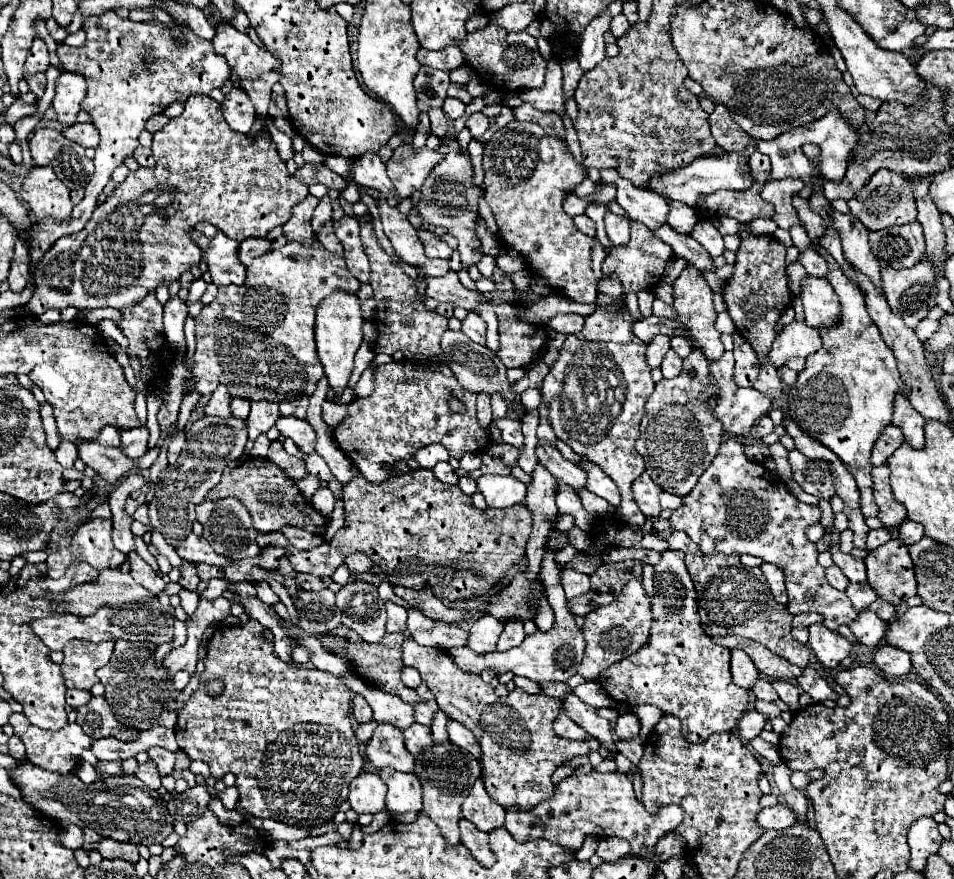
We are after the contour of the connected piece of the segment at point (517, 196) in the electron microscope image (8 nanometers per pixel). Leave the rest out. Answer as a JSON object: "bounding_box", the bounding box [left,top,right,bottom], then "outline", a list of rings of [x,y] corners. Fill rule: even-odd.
{"bounding_box":[484,121,596,303],"outline":[[[510,121],[504,129],[498,129],[492,139],[484,145],[484,199],[488,201],[496,223],[498,223],[498,241],[504,247],[518,251],[534,275],[548,281],[548,285],[576,303],[594,303],[596,301],[596,277],[592,271],[592,237],[582,235],[573,218],[564,213],[562,201],[568,195],[568,189],[574,189],[586,177],[586,171],[578,167],[568,145],[560,137],[546,135],[536,123]]]}

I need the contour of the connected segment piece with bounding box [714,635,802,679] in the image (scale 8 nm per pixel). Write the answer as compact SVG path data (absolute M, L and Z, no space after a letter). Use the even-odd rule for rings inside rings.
M714 637L716 643L726 645L728 649L742 649L750 655L750 659L754 661L754 665L758 667L760 673L772 677L772 679L798 679L802 675L802 669L784 661L782 657L778 657L776 653L772 653L768 647L750 641L750 639L740 639L740 637Z

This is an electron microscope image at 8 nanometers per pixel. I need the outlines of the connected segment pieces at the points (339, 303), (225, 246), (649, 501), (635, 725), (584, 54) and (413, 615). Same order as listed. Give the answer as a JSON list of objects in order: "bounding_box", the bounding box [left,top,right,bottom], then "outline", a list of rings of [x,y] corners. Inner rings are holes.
[{"bounding_box":[316,291,362,395],"outline":[[[344,291],[330,295],[320,301],[318,311],[316,311],[316,349],[318,349],[318,359],[324,367],[324,375],[328,379],[330,389],[334,395],[342,395],[346,389],[348,377],[354,367],[354,353],[358,351],[362,343],[362,311],[360,311],[360,299],[356,295],[348,295]]]},{"bounding_box":[190,231,246,285],"outline":[[[196,231],[190,233],[194,243],[202,249],[202,257],[208,261],[208,269],[212,275],[214,285],[244,285],[246,281],[246,267],[238,257],[240,243],[226,237],[222,231],[216,237],[208,239]]]},{"bounding_box":[632,471,662,517],"outline":[[[646,471],[632,483],[632,491],[634,491],[634,501],[638,503],[640,511],[646,517],[658,517],[660,515],[658,495],[660,495],[662,487],[656,485]]]},{"bounding_box":[614,713,640,739],"outline":[[[622,713],[614,725],[614,733],[618,739],[634,739],[640,733],[640,721],[632,713]]]},{"bounding_box":[578,11,612,73],"outline":[[[604,11],[582,33],[582,43],[578,47],[578,63],[584,73],[592,71],[606,57],[606,43],[602,35],[610,29],[610,19],[612,15]]]},{"bounding_box":[408,607,468,649],"outline":[[[416,607],[408,609],[408,631],[416,639],[416,643],[428,645],[428,647],[440,647],[440,649],[462,647],[468,637],[468,633],[458,625],[432,621]]]}]

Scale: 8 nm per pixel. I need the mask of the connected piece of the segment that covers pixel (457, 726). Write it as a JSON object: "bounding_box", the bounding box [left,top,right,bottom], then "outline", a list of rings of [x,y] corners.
{"bounding_box":[448,721,482,759],"outline":[[[448,721],[448,735],[450,735],[452,743],[456,743],[458,747],[464,747],[466,751],[470,751],[476,759],[482,757],[482,749],[480,749],[478,741],[474,739],[474,733],[468,727],[464,727],[462,723]]]}

